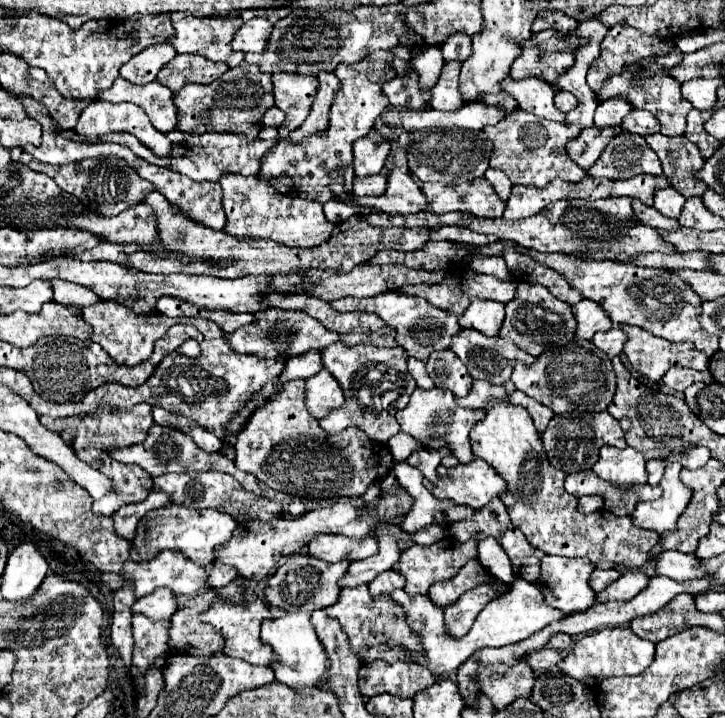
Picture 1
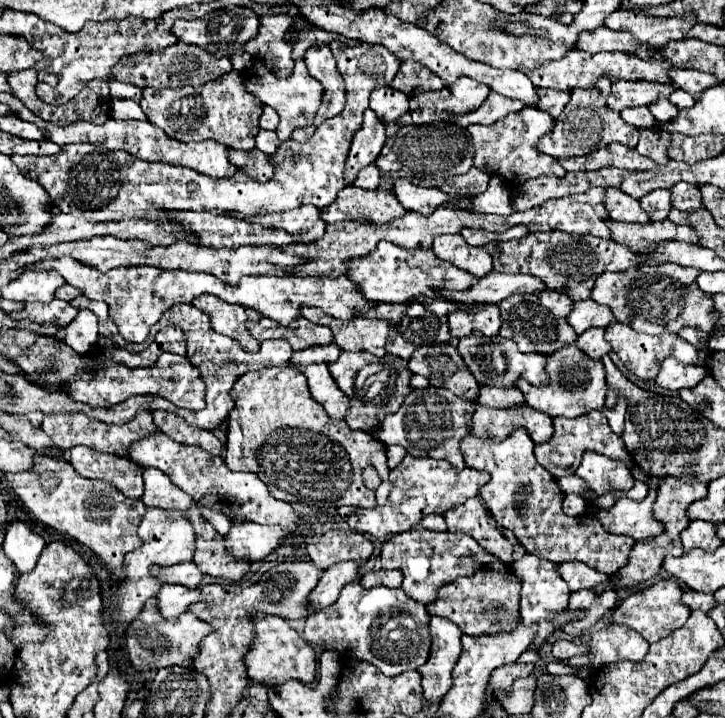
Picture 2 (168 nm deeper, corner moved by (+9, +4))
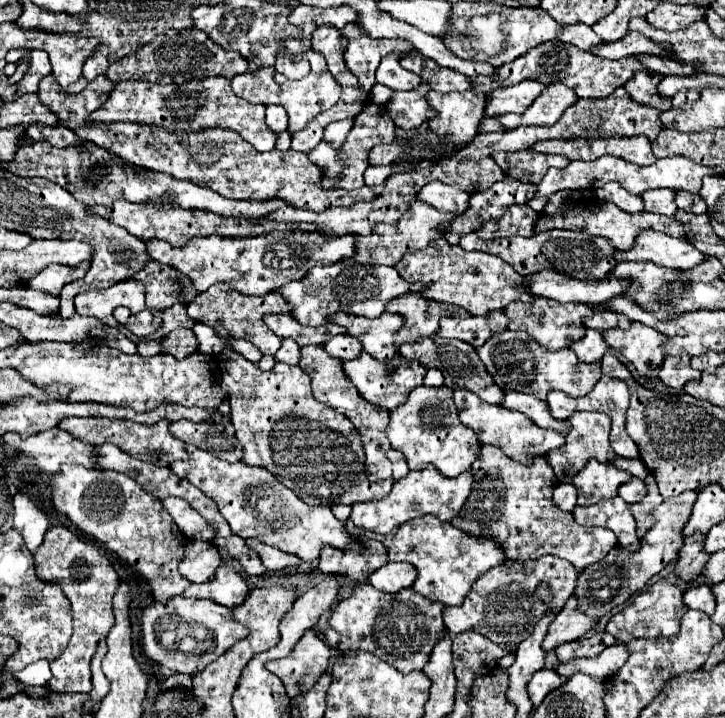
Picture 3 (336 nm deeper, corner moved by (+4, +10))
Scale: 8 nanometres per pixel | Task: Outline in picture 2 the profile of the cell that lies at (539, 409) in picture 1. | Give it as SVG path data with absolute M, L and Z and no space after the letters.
M476 404L474 416L470 424L470 434L474 436L490 436L492 440L504 440L508 434L512 434L518 428L524 428L528 436L534 440L534 444L542 444L550 440L554 428L552 418L544 412L532 410L528 404L498 410L498 408L486 408Z

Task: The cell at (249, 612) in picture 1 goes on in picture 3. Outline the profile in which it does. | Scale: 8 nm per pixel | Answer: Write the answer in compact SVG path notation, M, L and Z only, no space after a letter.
M307 630L289 656L269 660L265 662L265 668L279 676L279 680L285 684L287 696L295 698L295 682L301 680L299 688L305 693L326 672L331 655L326 645L313 630Z

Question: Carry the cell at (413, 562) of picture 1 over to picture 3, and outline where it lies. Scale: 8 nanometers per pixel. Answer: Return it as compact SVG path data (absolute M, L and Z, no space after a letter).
M425 514L421 518L401 524L391 540L391 546L387 548L387 554L389 562L409 562L415 566L417 578L411 586L415 592L423 594L429 600L437 600L451 606L459 606L463 602L471 584L481 574L507 560L505 550L497 542L489 538L471 536L451 526L449 522L441 522L433 514Z

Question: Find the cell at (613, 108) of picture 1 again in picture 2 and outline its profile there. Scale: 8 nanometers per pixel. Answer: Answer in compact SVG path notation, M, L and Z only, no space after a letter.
M614 82L608 96L608 108L620 112L628 106L654 104L660 96L670 96L676 90L674 84L652 84L652 82Z

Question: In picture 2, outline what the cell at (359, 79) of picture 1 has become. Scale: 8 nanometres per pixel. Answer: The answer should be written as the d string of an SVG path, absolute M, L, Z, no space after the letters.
M334 40L330 48L338 62L340 74L346 80L346 106L338 116L324 120L308 142L298 144L292 138L284 140L278 152L272 156L276 162L276 178L266 184L254 182L240 170L230 178L210 178L190 168L152 164L146 160L138 160L128 152L96 148L94 144L68 144L62 146L60 154L56 156L14 154L12 162L24 176L40 182L46 188L60 212L84 212L94 216L98 222L116 220L122 216L142 216L154 210L206 210L218 214L238 212L240 216L258 216L264 212L286 212L304 204L324 208L332 204L336 200L336 194L344 188L344 162L350 150L350 140L354 132L362 126L362 112L368 108L370 92L380 84L390 84L394 72L398 70L398 60L384 46L336 46Z

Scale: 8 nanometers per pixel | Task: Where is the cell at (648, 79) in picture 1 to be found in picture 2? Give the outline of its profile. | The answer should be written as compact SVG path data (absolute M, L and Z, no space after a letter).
M660 98L658 102L650 104L648 108L650 108L650 112L654 114L654 118L656 118L658 122L670 122L670 120L674 120L676 114L678 114L678 108L676 108L674 104L670 104L670 100L666 100L666 98Z

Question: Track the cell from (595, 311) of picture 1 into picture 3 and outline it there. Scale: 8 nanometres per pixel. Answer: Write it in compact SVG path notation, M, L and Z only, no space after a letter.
M595 310L591 318L585 318L585 326L603 332L613 326L621 326L621 328L629 326L629 318L625 318L623 314L617 314L613 310Z

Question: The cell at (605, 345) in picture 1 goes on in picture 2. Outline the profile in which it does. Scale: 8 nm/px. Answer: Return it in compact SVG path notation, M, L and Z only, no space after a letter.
M590 328L584 334L580 334L576 340L576 346L592 360L596 360L596 358L600 360L604 354L610 352L610 344L604 340L602 328Z

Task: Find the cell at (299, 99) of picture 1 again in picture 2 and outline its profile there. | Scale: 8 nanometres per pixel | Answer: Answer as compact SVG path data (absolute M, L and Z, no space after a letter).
M296 60L294 74L284 78L284 80L276 78L262 62L254 62L254 66L244 74L244 86L264 106L270 106L278 112L280 126L278 126L276 134L278 134L280 140L288 140L296 128L304 128L304 126L312 124L314 114L318 112L320 100L322 100L322 94L324 94L324 86L308 74L308 68L306 68L304 60Z

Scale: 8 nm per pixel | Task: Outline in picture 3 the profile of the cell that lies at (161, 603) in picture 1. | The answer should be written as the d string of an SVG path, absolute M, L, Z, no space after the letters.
M223 564L217 568L213 580L205 584L189 584L189 588L181 596L195 600L213 600L217 604L233 608L243 602L249 590L251 586L245 582L245 578L233 566Z

